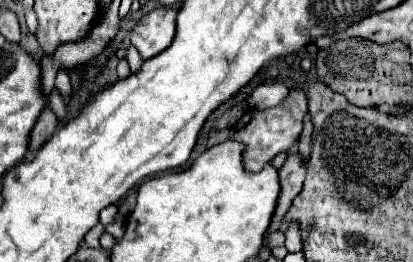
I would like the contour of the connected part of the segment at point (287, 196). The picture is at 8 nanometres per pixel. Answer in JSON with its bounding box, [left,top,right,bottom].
[265,154,305,246]

